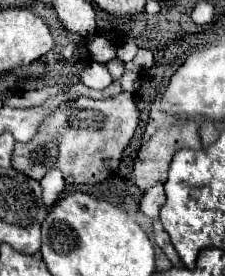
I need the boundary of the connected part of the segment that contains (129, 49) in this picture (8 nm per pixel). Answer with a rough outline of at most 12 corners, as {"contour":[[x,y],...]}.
{"contour":[[133,41],[117,49],[121,61],[133,61],[137,45]]}

